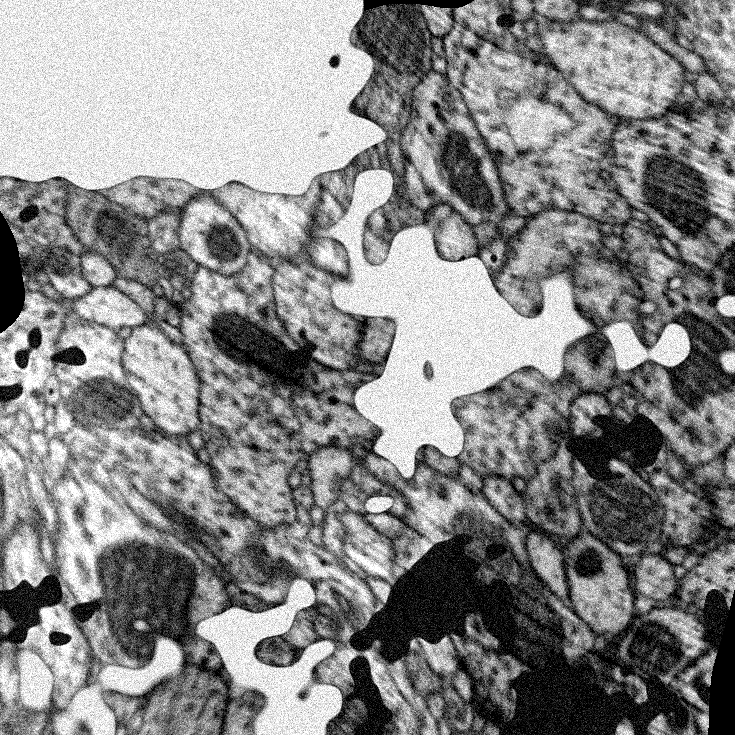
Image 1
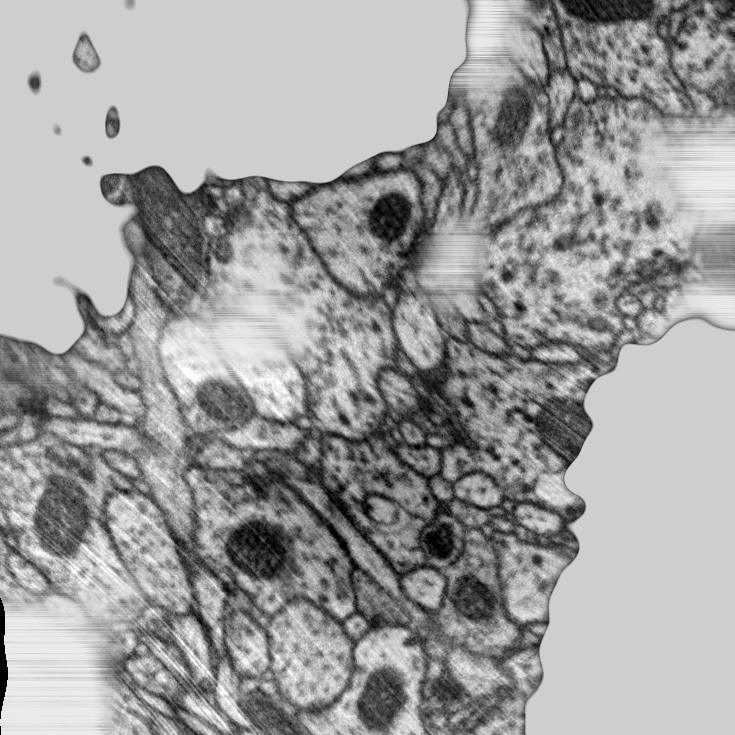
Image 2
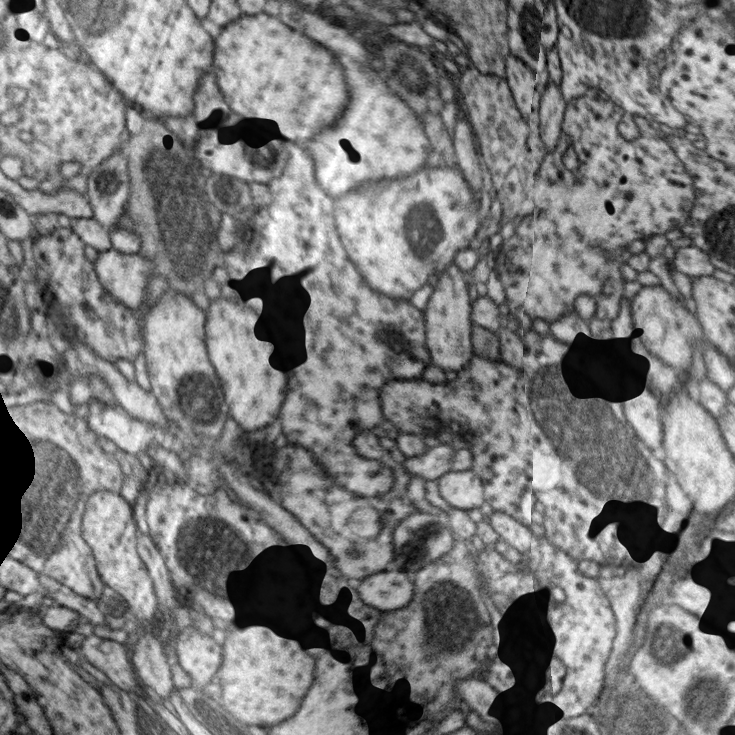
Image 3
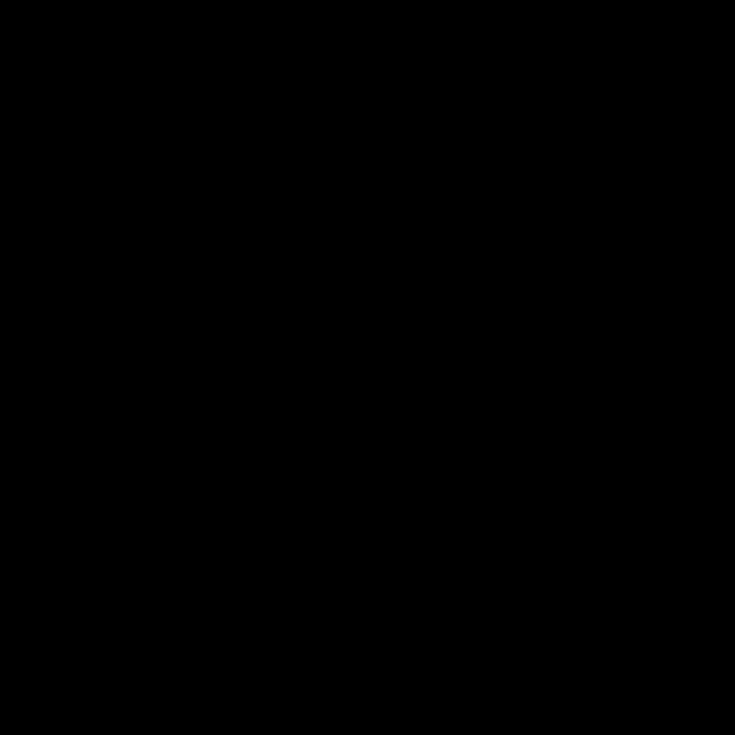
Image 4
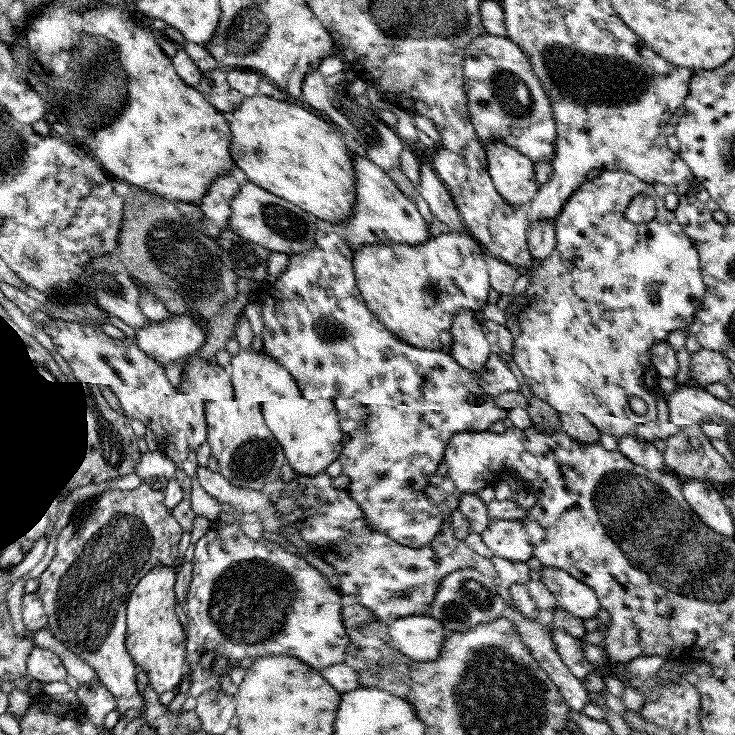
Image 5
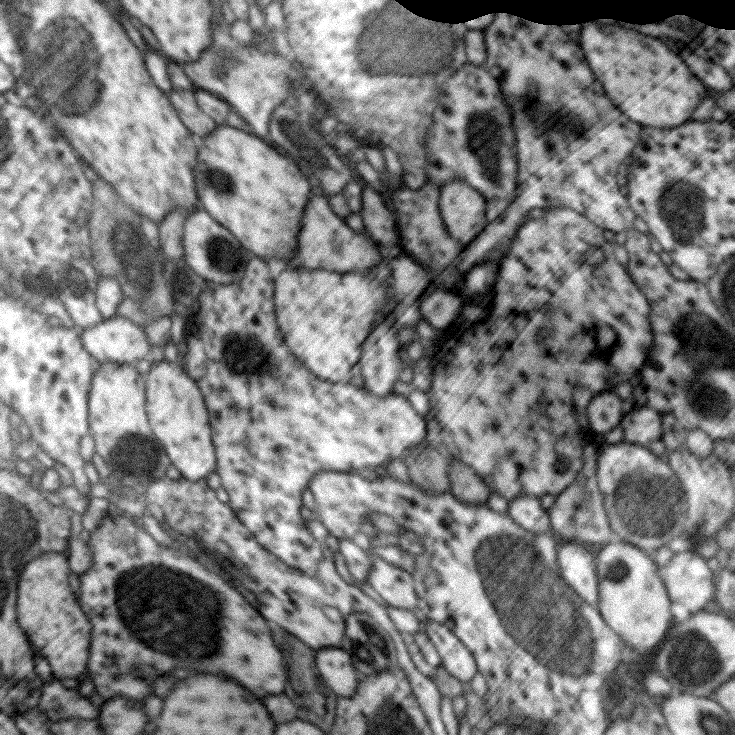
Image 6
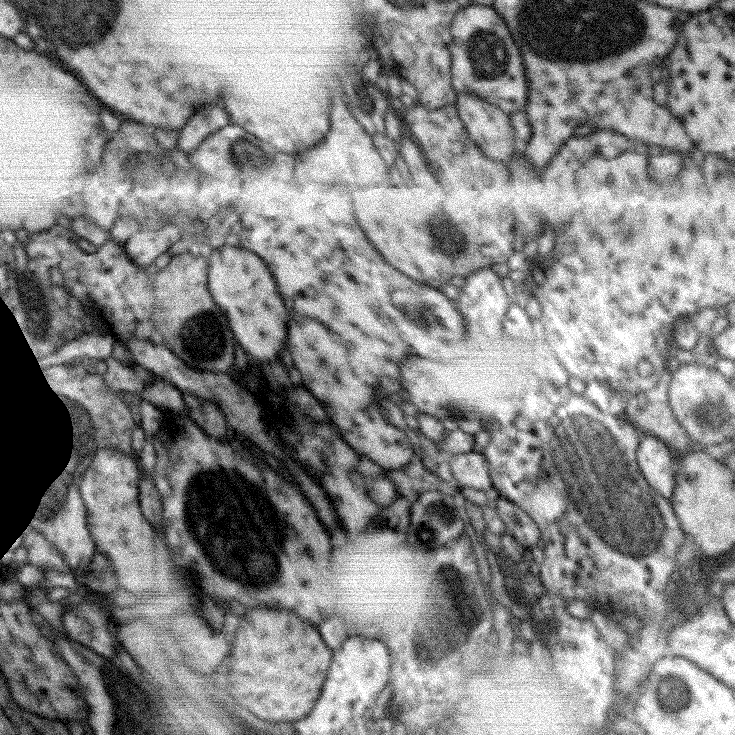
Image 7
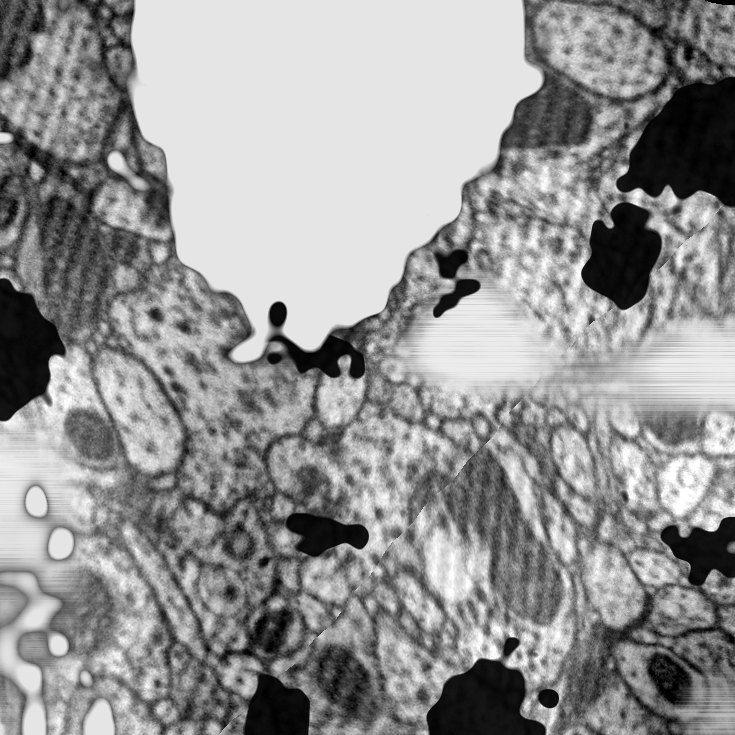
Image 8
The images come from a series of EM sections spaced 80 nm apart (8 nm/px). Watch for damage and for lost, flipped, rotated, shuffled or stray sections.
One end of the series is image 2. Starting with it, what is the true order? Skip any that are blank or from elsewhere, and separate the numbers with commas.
2, 8, 3, 7, 5, 6, 1

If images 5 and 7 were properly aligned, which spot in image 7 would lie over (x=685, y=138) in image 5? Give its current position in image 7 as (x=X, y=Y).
(x=673, y=88)

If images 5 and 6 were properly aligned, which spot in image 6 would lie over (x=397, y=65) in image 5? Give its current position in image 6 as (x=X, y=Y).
(x=371, y=103)

